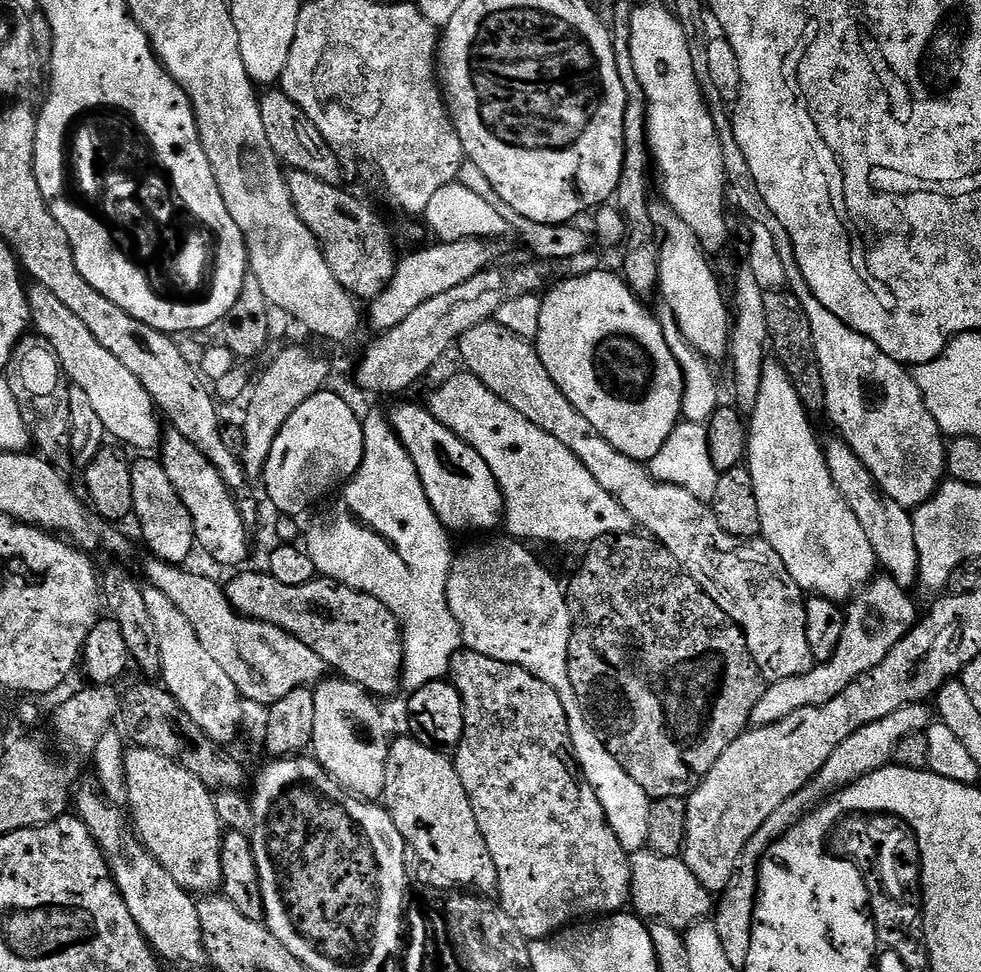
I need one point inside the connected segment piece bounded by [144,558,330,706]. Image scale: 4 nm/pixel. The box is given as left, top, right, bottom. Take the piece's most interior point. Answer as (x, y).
(265, 663)

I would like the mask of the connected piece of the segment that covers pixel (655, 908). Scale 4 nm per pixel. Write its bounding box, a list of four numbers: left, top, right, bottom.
[628,850,714,930]

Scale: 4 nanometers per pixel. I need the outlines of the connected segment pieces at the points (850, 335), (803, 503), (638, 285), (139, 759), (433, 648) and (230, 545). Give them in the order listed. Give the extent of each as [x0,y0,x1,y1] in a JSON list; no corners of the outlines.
[[724,146,946,510],[746,362,877,602],[614,143,660,298],[124,747,222,894],[306,412,462,693],[158,430,249,564]]

